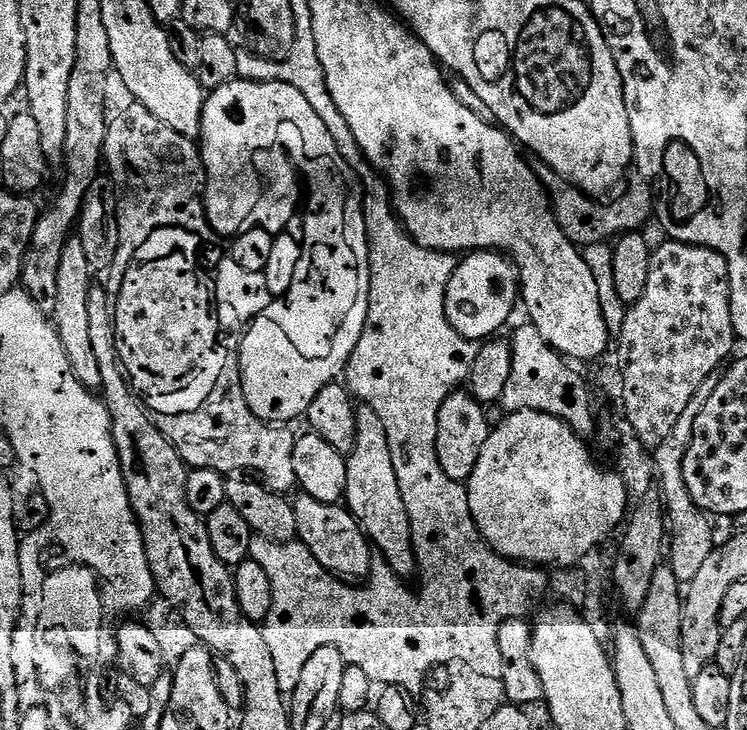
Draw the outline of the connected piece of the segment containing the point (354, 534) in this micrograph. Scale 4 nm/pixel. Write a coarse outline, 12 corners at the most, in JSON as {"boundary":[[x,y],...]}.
{"boundary":[[303,494],[296,534],[337,578],[367,577],[374,548],[343,503]]}

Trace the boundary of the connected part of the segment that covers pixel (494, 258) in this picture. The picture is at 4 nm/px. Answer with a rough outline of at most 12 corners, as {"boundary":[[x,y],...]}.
{"boundary":[[495,250],[467,253],[444,295],[464,339],[495,337],[516,304],[518,273]]}

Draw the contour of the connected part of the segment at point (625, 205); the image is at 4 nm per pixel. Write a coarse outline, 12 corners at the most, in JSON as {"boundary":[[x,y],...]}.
{"boundary":[[632,184],[613,204],[572,186],[550,204],[573,244],[600,244],[643,229],[654,192]]}

